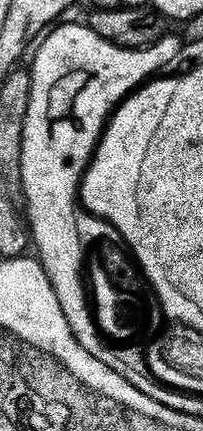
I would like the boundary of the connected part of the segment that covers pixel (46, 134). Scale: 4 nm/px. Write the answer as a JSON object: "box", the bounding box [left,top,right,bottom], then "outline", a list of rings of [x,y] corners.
{"box":[19,22,181,334],"outline":[[[67,22],[58,26],[42,35],[38,43],[40,46],[35,50],[35,59],[29,63],[31,91],[23,117],[23,138],[19,141],[19,182],[23,186],[23,198],[27,201],[25,222],[34,253],[57,296],[57,304],[61,304],[61,312],[65,312],[69,328],[76,334],[79,330],[95,330],[95,326],[91,326],[91,318],[87,318],[87,306],[83,306],[83,290],[79,287],[79,242],[75,242],[75,226],[71,226],[71,194],[75,190],[75,178],[79,178],[79,166],[83,166],[83,158],[87,158],[87,150],[91,150],[91,138],[95,138],[99,122],[104,122],[128,94],[144,85],[154,75],[151,74],[154,70],[169,65],[178,56],[181,38],[178,33],[168,32],[152,46],[130,50],[109,44],[109,40],[101,40],[101,36],[85,24],[79,23],[78,26],[75,22]]]}

